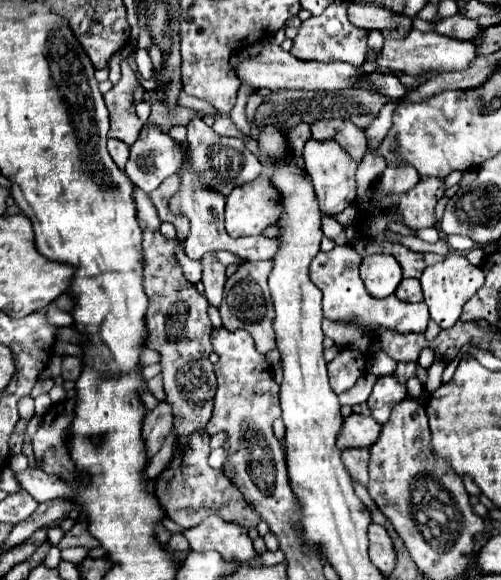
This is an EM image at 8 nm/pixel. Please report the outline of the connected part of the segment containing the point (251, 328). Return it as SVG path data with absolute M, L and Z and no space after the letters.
M272 260L266 262L244 262L238 266L236 274L230 276L230 284L224 288L224 300L220 304L220 316L222 316L222 326L226 330L246 330L256 342L256 350L262 354L270 352L276 348L276 336L272 330L272 320L274 320L274 304L270 298L268 290L268 274L272 270Z

